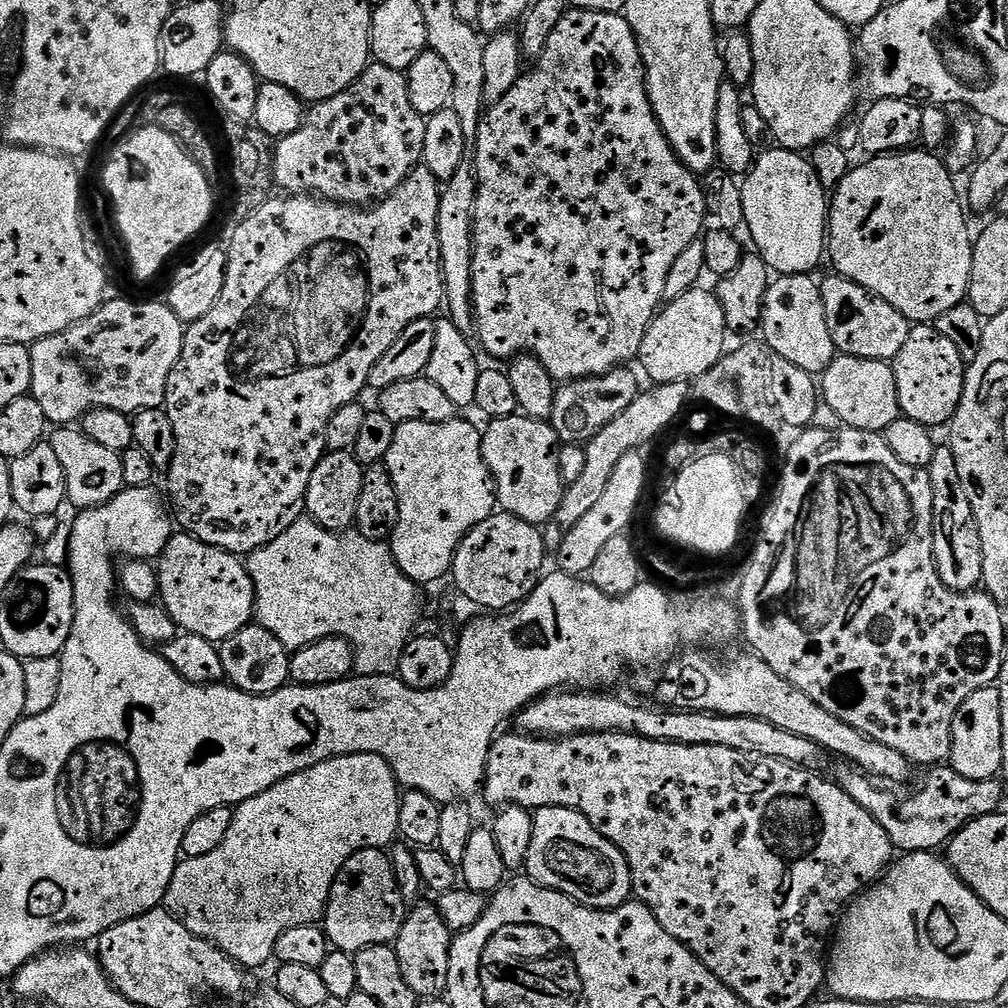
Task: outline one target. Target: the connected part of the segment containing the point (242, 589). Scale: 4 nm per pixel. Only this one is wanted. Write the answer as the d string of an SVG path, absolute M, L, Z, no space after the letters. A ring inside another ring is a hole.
M176 534L166 546L166 550L158 557L158 571L160 573L159 599L174 618L177 629L198 634L213 642L222 642L253 623L256 615L254 582L248 573L247 563L237 553L227 552L218 546L210 546L199 540L197 536Z

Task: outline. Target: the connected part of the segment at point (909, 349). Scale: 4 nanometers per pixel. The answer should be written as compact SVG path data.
M935 326L913 327L906 346L898 350L891 366L898 386L900 411L907 419L929 426L947 425L951 421L962 398L966 361L950 341L938 334Z

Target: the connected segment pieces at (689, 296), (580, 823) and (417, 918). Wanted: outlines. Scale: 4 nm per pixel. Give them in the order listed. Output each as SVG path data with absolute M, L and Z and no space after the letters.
M703 287L691 288L682 298L667 301L652 319L652 325L642 338L638 364L644 367L643 375L657 384L695 382L725 355L724 336L728 332L722 306L715 291L703 292Z
M538 808L530 820L532 837L526 861L527 875L585 904L587 908L621 908L632 896L632 875L626 858L581 812L569 808Z
M420 902L407 913L404 925L397 934L394 947L398 954L398 966L402 966L402 978L417 998L440 998L445 995L450 974L450 950L454 934L442 922L442 914L435 903Z

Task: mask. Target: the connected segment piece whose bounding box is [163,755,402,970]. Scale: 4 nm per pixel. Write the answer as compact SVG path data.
M339 756L330 758L326 762L318 762L318 766L310 766L298 774L294 774L285 780L279 780L270 790L250 798L246 802L235 805L230 831L226 838L222 838L222 846L210 850L210 854L202 854L198 858L184 858L176 865L174 878L170 878L168 893L164 896L163 907L167 908L173 916L176 916L196 936L210 941L216 947L235 960L237 964L245 969L260 968L269 959L273 959L276 950L276 940L286 930L294 930L294 926L306 926L316 924L328 909L330 890L346 862L354 854L358 854L367 848L387 849L397 839L400 827L398 826L398 810L402 799L402 789L396 783L396 775L390 770L390 766L382 757L374 756Z

